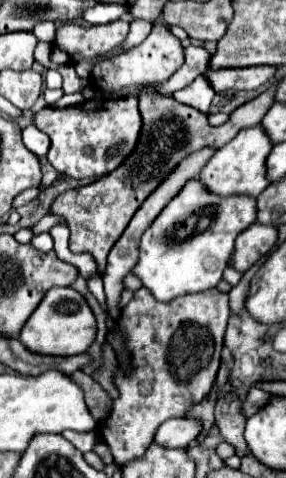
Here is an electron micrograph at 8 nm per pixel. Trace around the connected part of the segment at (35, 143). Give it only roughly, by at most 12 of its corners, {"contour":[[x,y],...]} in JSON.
{"contour":[[35,126],[23,130],[23,142],[39,158],[49,150],[49,138]]}

